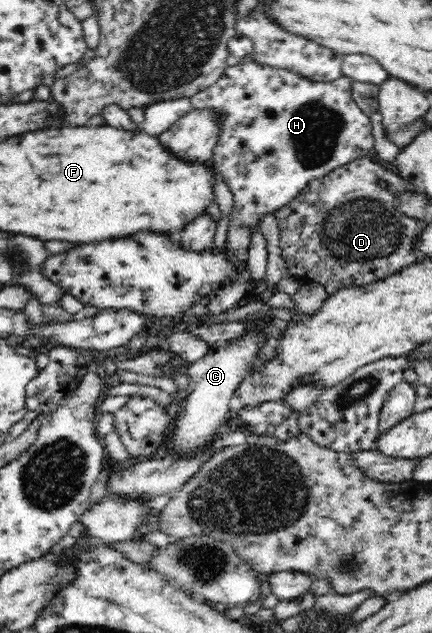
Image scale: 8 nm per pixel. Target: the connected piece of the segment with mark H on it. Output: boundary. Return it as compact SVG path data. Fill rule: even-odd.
M244 61L234 67L225 67L224 74L212 85L191 96L193 108L208 108L223 116L221 133L211 155L212 165L222 174L233 193L233 206L228 219L226 247L228 263L232 265L231 282L219 287L210 296L207 308L210 316L220 316L242 304L241 300L251 283L248 272L248 251L253 235L252 227L259 228L263 218L273 215L286 206L308 182L322 178L330 170L338 168L362 156L369 155L375 145L372 125L368 115L350 97L352 81L342 75L332 82L312 82L288 70L256 65Z

